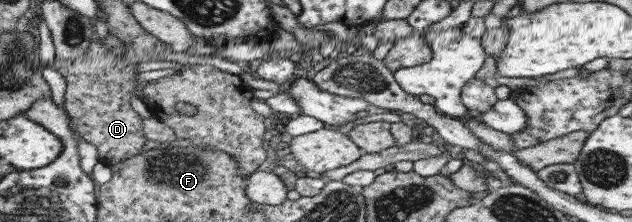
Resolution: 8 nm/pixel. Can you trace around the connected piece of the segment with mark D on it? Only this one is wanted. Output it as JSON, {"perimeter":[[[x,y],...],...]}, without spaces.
{"perimeter":[[[92,41],[83,56],[68,60],[56,58],[52,67],[66,80],[63,108],[75,123],[80,137],[96,147],[100,162],[114,165],[141,152],[147,139],[142,130],[143,118],[130,105],[132,95],[139,95],[144,86],[135,81],[136,63],[120,61],[112,54],[112,49]]]}

